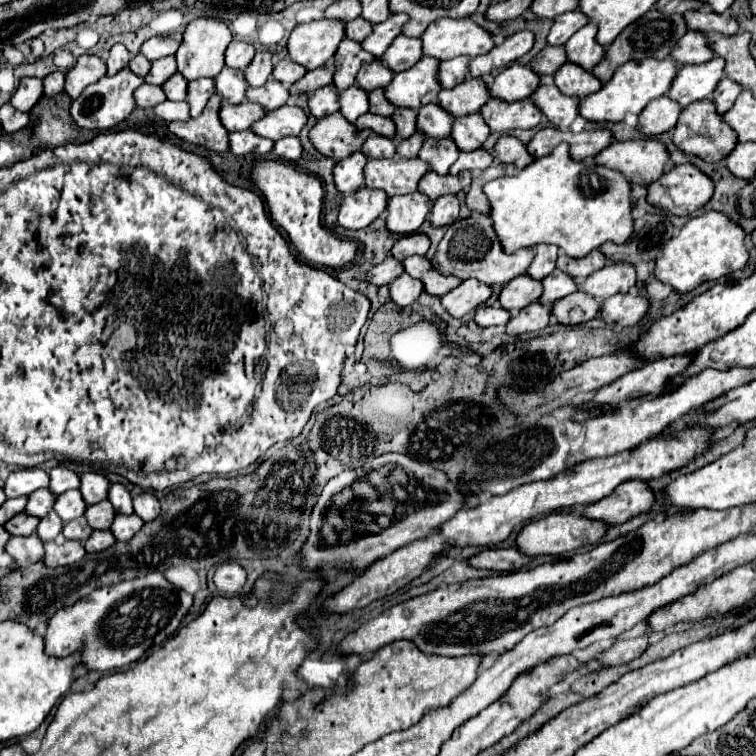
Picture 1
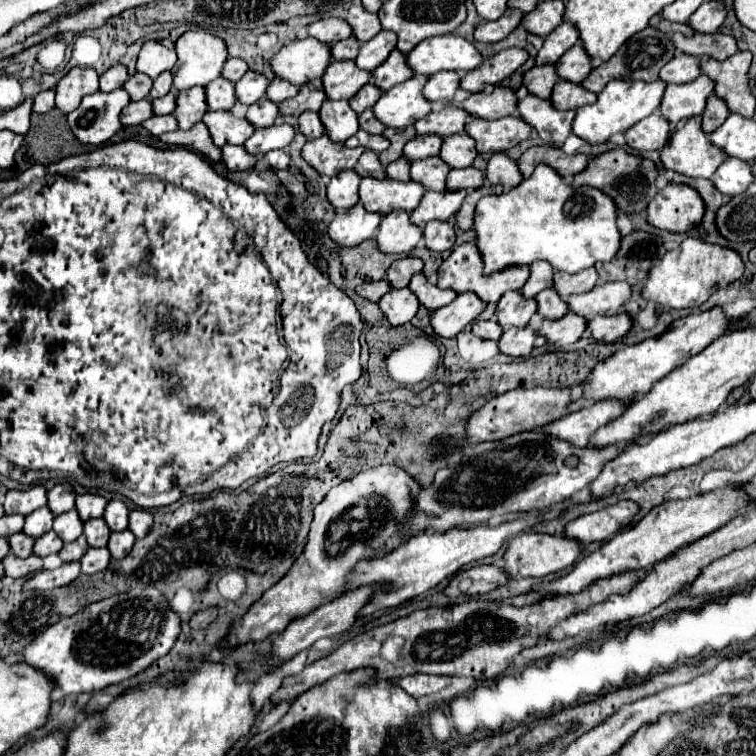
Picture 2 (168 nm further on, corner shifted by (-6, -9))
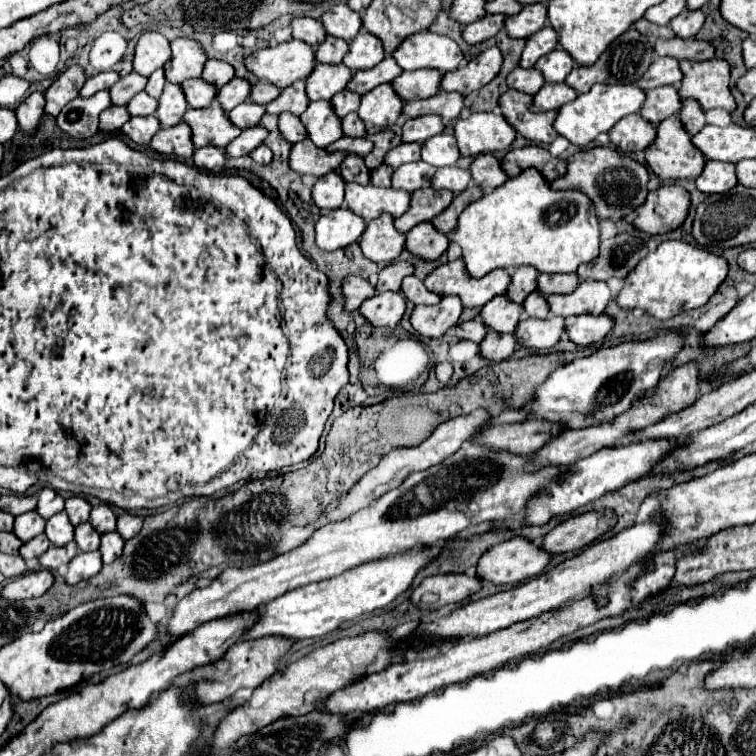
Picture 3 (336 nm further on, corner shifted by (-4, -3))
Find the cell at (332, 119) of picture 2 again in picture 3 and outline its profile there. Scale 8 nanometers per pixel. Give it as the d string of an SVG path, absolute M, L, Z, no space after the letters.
M312 101L306 113L300 115L300 121L306 127L310 141L322 149L342 137L340 117L332 113L332 105L328 105L326 101Z

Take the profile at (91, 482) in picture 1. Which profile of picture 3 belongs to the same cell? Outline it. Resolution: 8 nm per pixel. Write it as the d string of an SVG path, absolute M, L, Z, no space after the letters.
M70 497L70 499L66 499L66 515L68 515L68 519L70 519L70 523L72 525L80 525L80 523L84 523L84 521L88 521L88 515L90 515L90 503L86 501L86 499L82 499L82 497Z

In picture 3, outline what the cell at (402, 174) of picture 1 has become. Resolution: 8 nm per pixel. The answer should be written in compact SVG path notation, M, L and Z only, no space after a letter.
M346 183L346 207L360 215L364 221L372 221L382 213L390 213L392 217L400 217L410 205L410 193L400 189L376 189L374 185L352 185Z

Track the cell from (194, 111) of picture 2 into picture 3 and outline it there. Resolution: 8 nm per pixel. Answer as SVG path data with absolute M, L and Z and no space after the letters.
M166 83L156 109L156 119L160 121L160 127L166 129L172 125L178 125L186 109L188 109L188 103L184 101L184 93L180 93L180 85Z

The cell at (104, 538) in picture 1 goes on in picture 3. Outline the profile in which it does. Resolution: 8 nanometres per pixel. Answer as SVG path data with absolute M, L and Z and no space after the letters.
M92 551L92 553L78 553L70 563L68 563L68 571L66 571L66 585L76 585L80 581L86 581L90 577L94 577L98 571L102 569L102 559L100 559L100 551Z

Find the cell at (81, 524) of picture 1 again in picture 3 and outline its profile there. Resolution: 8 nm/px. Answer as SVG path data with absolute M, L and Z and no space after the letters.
M70 541L68 545L64 545L64 547L60 547L60 549L50 547L50 549L38 559L38 563L40 563L40 567L46 569L46 571L56 571L60 565L68 563L74 555L78 555L78 549L76 549L76 543Z

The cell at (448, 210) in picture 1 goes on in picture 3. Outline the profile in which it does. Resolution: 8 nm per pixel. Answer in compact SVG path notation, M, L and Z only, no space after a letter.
M430 221L420 223L416 229L406 233L406 249L424 261L438 259L448 249L448 243L448 237L444 233L436 233Z

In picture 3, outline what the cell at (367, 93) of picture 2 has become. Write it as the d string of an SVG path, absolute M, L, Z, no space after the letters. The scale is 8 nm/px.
M340 91L330 99L330 105L338 117L344 117L344 115L356 111L356 105L360 105L360 95Z

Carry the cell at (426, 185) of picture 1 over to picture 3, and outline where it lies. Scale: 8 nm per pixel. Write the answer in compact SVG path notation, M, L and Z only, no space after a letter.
M430 187L418 189L416 193L412 193L412 201L410 201L408 211L394 221L396 231L408 233L418 223L430 221L432 217L436 217L438 213L442 213L450 205L452 197L454 195L448 191L436 191Z

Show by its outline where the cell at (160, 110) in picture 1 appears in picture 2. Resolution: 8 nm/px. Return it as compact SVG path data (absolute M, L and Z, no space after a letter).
M154 115L150 117L148 121L142 123L152 135L162 135L162 133L168 133L168 131L176 131L178 129L178 121L174 115Z

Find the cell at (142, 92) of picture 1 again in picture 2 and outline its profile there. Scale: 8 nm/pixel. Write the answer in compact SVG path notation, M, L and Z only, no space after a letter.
M146 97L146 99L140 99L140 101L132 101L128 107L124 107L122 123L124 125L140 125L146 119L150 119L152 115L154 115L152 101Z

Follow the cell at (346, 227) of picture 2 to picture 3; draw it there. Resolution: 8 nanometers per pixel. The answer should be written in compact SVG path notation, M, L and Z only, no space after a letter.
M346 207L328 211L316 223L316 245L322 251L336 251L344 249L350 243L358 241L364 233L366 225L362 217L348 213Z

